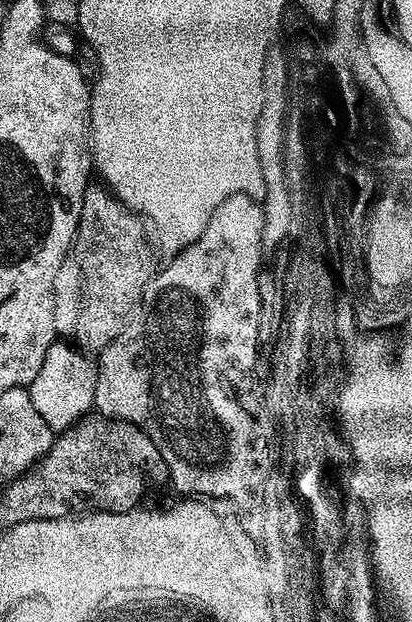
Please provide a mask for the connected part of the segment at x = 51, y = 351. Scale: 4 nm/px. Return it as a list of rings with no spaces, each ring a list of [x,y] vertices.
[[[57,341],[46,351],[41,370],[28,387],[33,397],[33,407],[44,418],[51,431],[56,433],[70,430],[75,423],[88,414],[94,406],[96,366],[86,354],[72,344]]]

